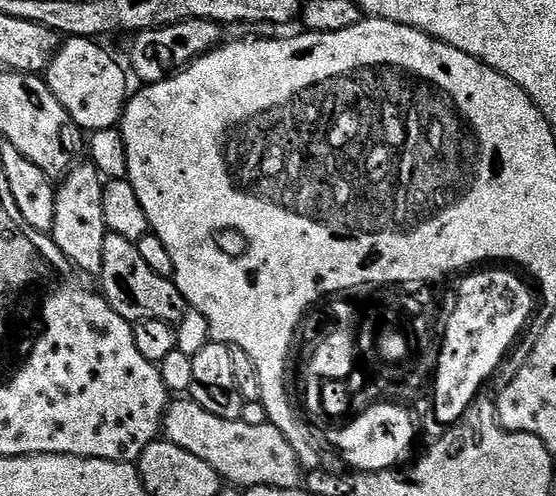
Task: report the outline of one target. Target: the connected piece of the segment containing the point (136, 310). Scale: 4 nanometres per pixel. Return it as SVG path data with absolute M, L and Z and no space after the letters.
M108 233L102 244L102 268L98 275L99 289L104 298L122 316L133 324L142 320L162 320L177 324L186 311L186 303L180 289L167 273L150 268L143 259L137 243L126 240L126 236Z

